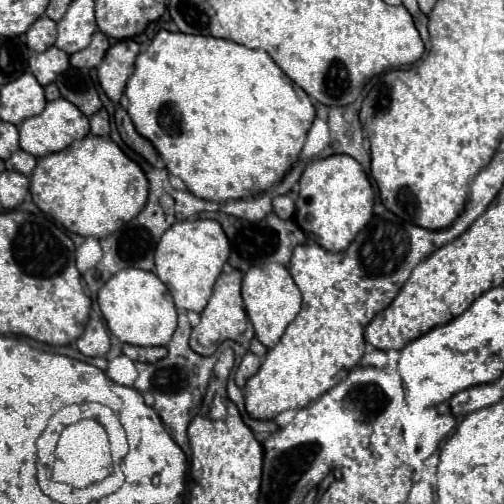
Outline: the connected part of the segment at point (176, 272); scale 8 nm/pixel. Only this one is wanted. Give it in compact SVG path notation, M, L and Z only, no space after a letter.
M194 219L174 223L162 235L156 247L156 275L170 289L178 309L202 313L216 283L216 277L222 273L224 263L230 255L230 243L218 221L212 219Z

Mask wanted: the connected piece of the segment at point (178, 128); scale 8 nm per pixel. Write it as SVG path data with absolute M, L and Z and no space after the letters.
M164 29L154 37L150 47L136 57L136 69L134 69L132 77L128 79L126 97L128 97L130 119L134 121L138 133L142 133L146 139L150 139L154 143L156 151L160 153L160 157L166 163L166 169L172 175L178 175L186 183L190 193L194 193L200 199L208 199L208 201L244 199L244 197L268 191L272 185L282 181L284 173L298 159L298 155L304 147L304 141L306 141L306 133L308 133L308 129L310 129L310 125L316 117L314 105L312 105L310 97L306 95L306 91L302 91L298 85L294 85L294 81L272 61L272 57L266 51L248 49L248 47L238 45L234 41L228 41L228 39L216 39L216 37L204 37L204 35L186 35L186 33L180 33L180 31L170 33L170 31L164 31Z

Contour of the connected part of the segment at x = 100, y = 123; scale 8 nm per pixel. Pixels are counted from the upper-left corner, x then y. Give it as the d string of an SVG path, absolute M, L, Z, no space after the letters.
M106 111L94 113L94 115L90 117L90 125L92 125L92 133L94 133L94 135L108 137L108 133L110 133L110 123L108 123L108 113L106 113Z

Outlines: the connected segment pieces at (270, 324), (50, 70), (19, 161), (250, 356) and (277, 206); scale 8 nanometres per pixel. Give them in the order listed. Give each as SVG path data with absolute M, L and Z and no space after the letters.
M278 263L250 267L242 279L242 299L244 299L246 313L254 325L258 341L264 343L268 349L272 349L280 341L284 329L298 315L298 311L302 307L300 289L296 287L288 269Z
M48 47L44 53L34 53L30 57L28 65L30 65L30 71L34 73L34 77L38 79L38 83L48 85L68 67L68 59L70 59L70 55L64 53L62 49Z
M18 149L18 151L6 161L6 169L18 171L18 173L28 175L28 177L32 175L34 167L36 167L36 157L30 155L30 153L26 153L26 151L22 151L22 149Z
M248 351L244 355L244 359L242 359L242 363L236 369L236 385L242 389L246 385L246 381L248 381L248 377L252 377L258 369L260 369L260 357Z
M288 195L274 197L274 213L282 219L292 219L294 215L294 201Z

